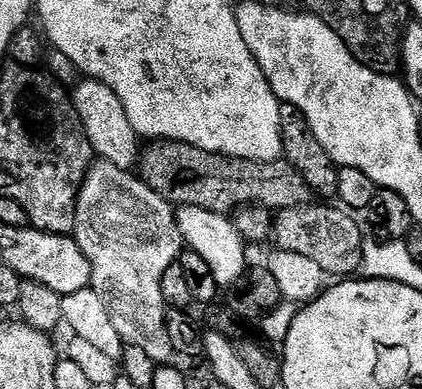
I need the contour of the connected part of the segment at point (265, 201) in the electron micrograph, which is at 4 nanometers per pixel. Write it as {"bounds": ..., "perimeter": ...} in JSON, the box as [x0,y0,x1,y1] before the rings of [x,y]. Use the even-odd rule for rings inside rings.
{"bounds":[138,139,313,215],"perimeter":[[[157,139],[142,148],[138,174],[144,183],[161,198],[180,207],[209,209],[218,215],[238,212],[244,207],[265,207],[272,213],[288,211],[294,207],[306,207],[312,202],[313,193],[293,169],[293,165],[280,157],[273,161],[256,159],[229,158],[228,155],[209,153],[172,139]]]}

